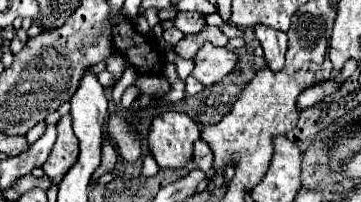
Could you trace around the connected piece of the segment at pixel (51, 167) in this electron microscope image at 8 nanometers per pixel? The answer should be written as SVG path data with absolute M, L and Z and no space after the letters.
M63 116L57 124L57 142L45 166L41 168L49 178L61 180L69 172L69 168L77 162L77 156L79 156L79 142L71 128L71 116Z

